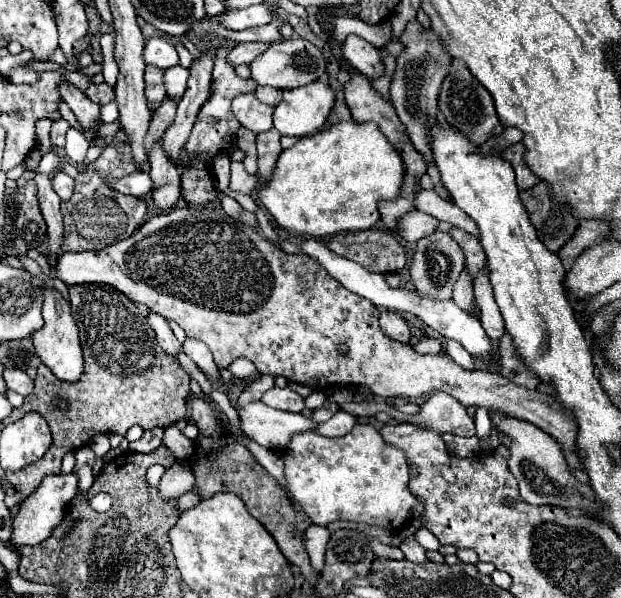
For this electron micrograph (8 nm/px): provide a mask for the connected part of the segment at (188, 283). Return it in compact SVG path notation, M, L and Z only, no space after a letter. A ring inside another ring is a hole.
M211 204L161 212L133 232L129 240L121 240L121 244L113 244L99 252L65 252L57 256L57 264L51 266L51 274L69 286L93 282L115 286L129 300L145 304L149 310L177 322L185 330L187 338L205 342L221 370L229 368L233 360L243 356L249 358L261 374L283 376L289 382L305 384L313 390L367 384L373 394L383 398L417 398L435 390L443 390L457 398L463 406L485 406L491 412L525 420L547 432L563 448L575 450L577 424L573 416L567 416L567 410L561 408L561 404L557 404L549 394L521 388L501 374L481 370L467 372L447 354L421 356L409 344L389 340L379 328L379 310L373 306L373 302L349 292L345 286L333 280L317 264L317 260L305 254L287 254L279 250L257 230L241 224ZM341 344L347 346L347 352L339 352Z

